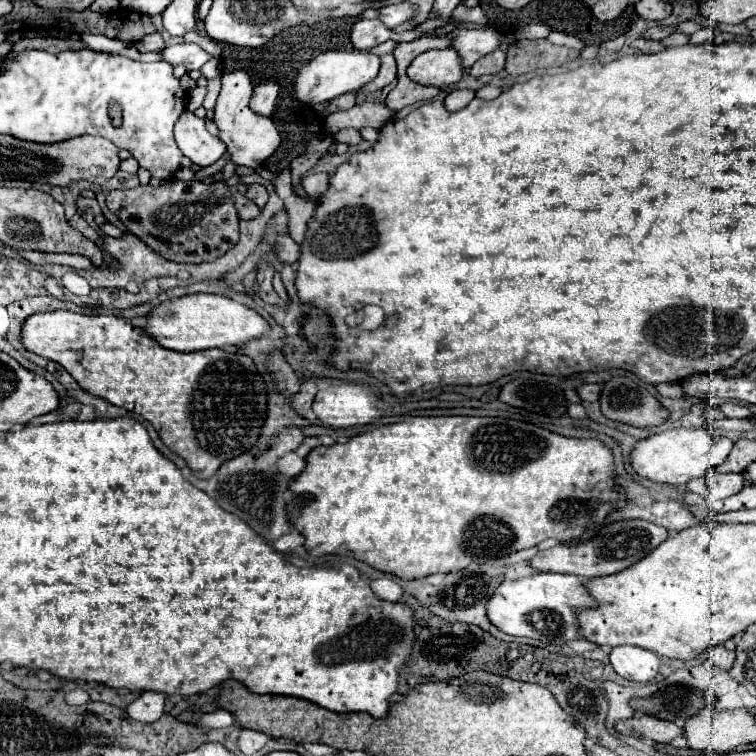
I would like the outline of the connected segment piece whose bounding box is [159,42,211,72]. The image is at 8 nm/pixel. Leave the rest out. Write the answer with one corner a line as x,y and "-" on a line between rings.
175,44
175,46
169,46
165,50
159,52
161,58
165,62
169,62
171,66
177,66
177,64
183,64
187,68
187,72
191,70
199,70
209,58
211,54
207,54
203,48
199,48
197,44

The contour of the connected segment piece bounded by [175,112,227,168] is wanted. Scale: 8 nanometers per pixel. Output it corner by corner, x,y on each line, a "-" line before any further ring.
193,112
181,114
179,122
175,124
175,132
179,150
201,168
217,162
227,150
227,146
217,136
207,132
205,120
197,118

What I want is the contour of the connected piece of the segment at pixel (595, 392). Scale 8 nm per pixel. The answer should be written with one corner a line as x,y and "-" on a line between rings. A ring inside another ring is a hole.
581,384
577,388
577,394
581,400
587,400
587,402
595,402
599,398
599,392
601,392
601,386
599,384

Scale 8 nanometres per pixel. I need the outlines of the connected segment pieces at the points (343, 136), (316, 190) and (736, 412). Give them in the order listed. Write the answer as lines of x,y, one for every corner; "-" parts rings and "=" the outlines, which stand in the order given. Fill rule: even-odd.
341,130
337,136
335,136
337,142
343,142
347,146
355,146
355,144
361,144
363,138
359,134
359,130
=
315,172
315,174
309,174
303,178
303,188
305,192
309,194
309,198
313,200
319,200
321,194
327,190
327,184
329,184
329,176
323,174
323,172
=
725,402
721,406
721,410
725,412
727,418
751,418
753,416
753,412
747,406
737,406
737,404
731,404
731,402

